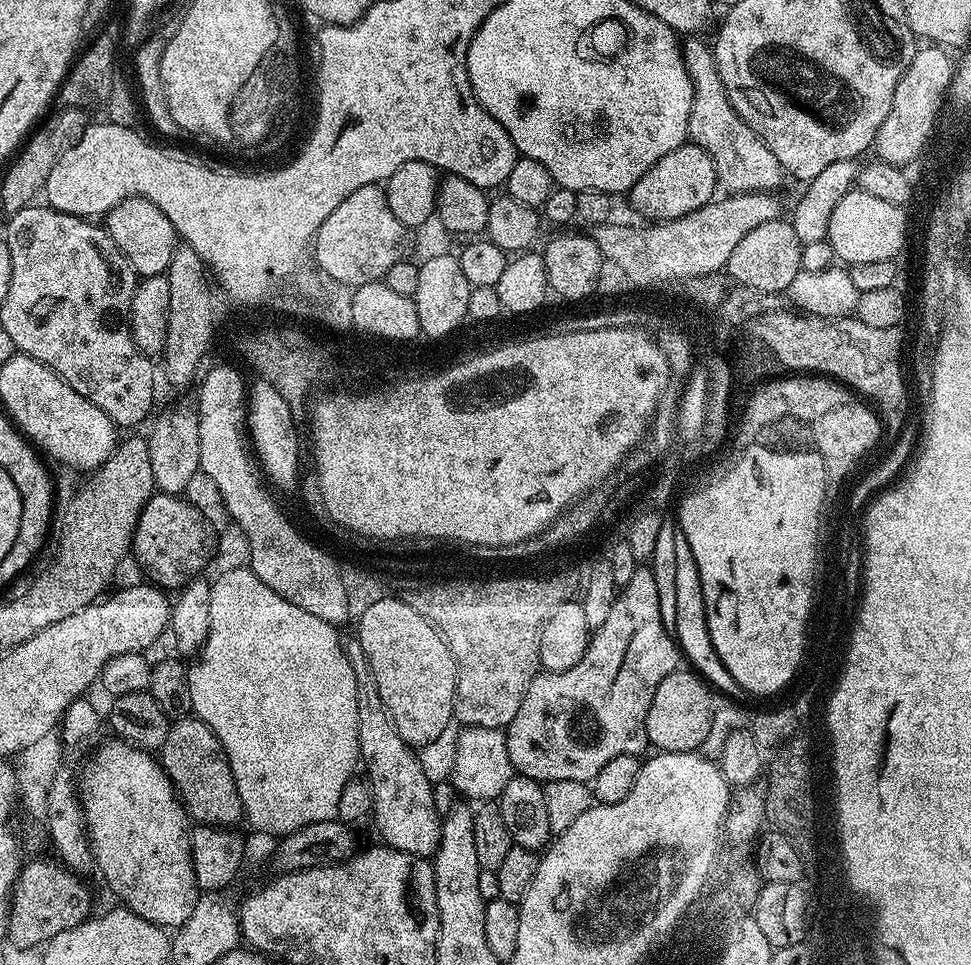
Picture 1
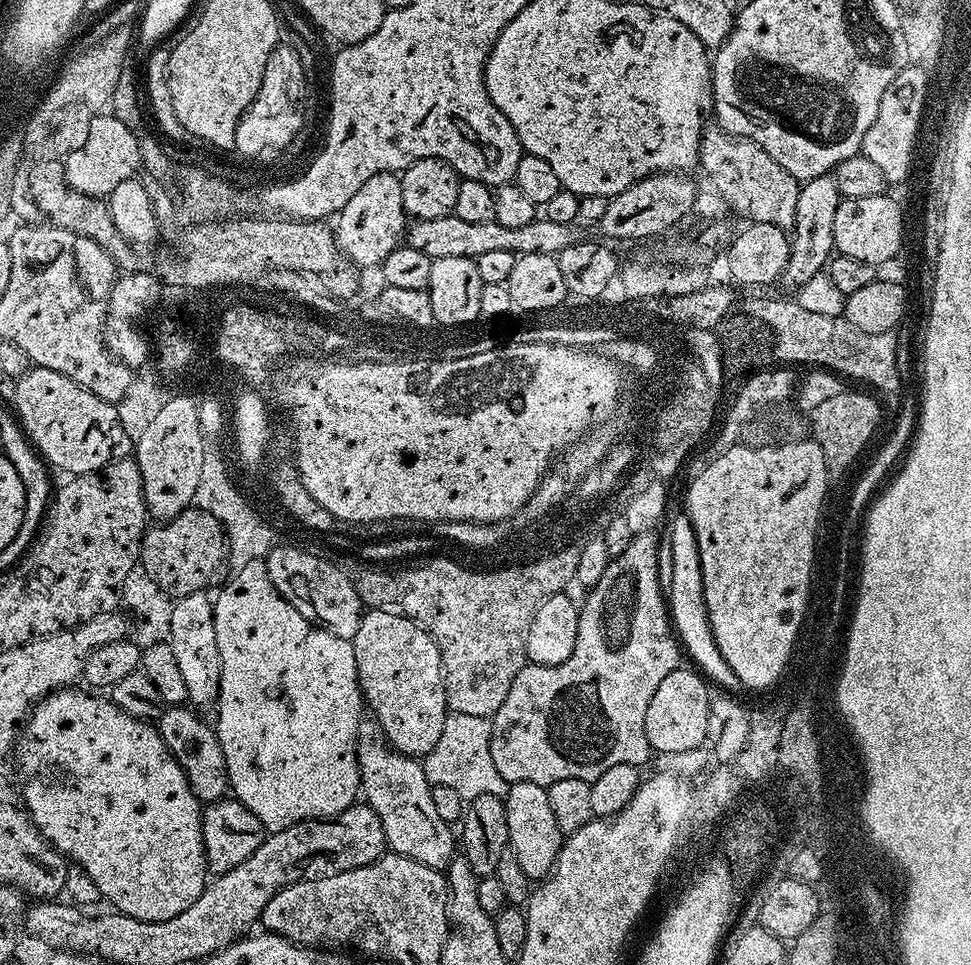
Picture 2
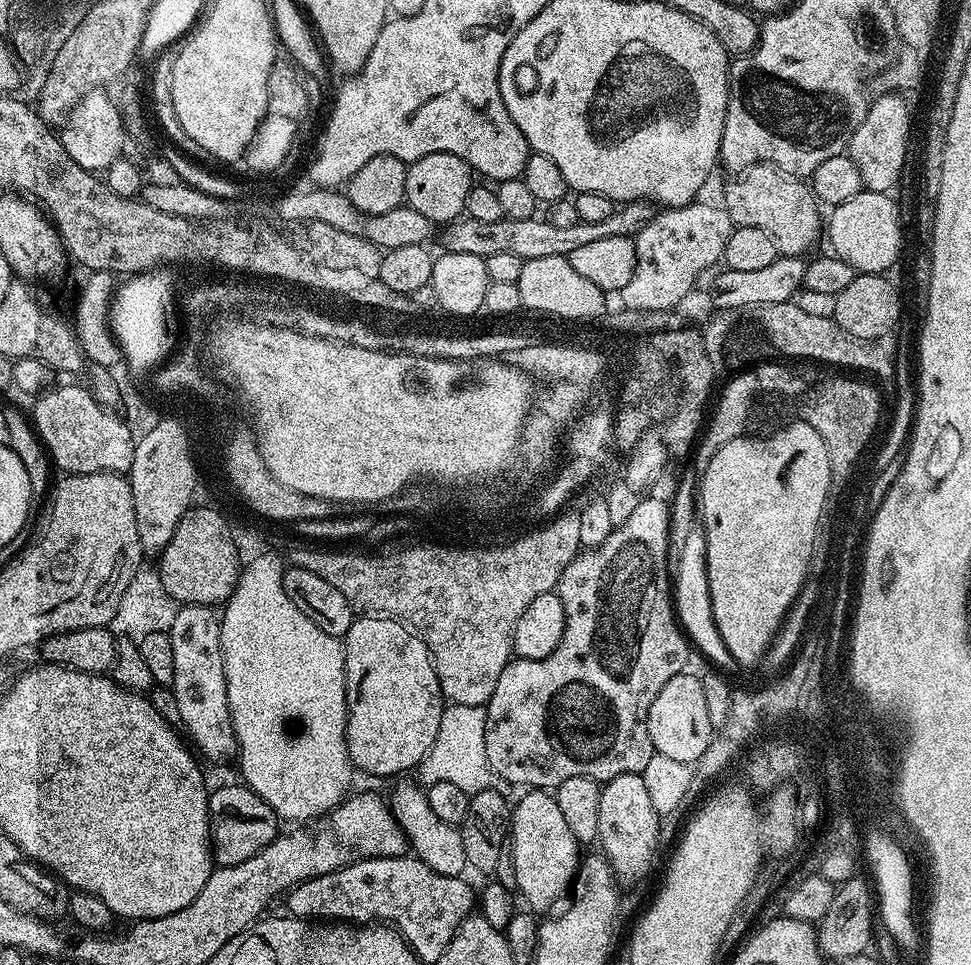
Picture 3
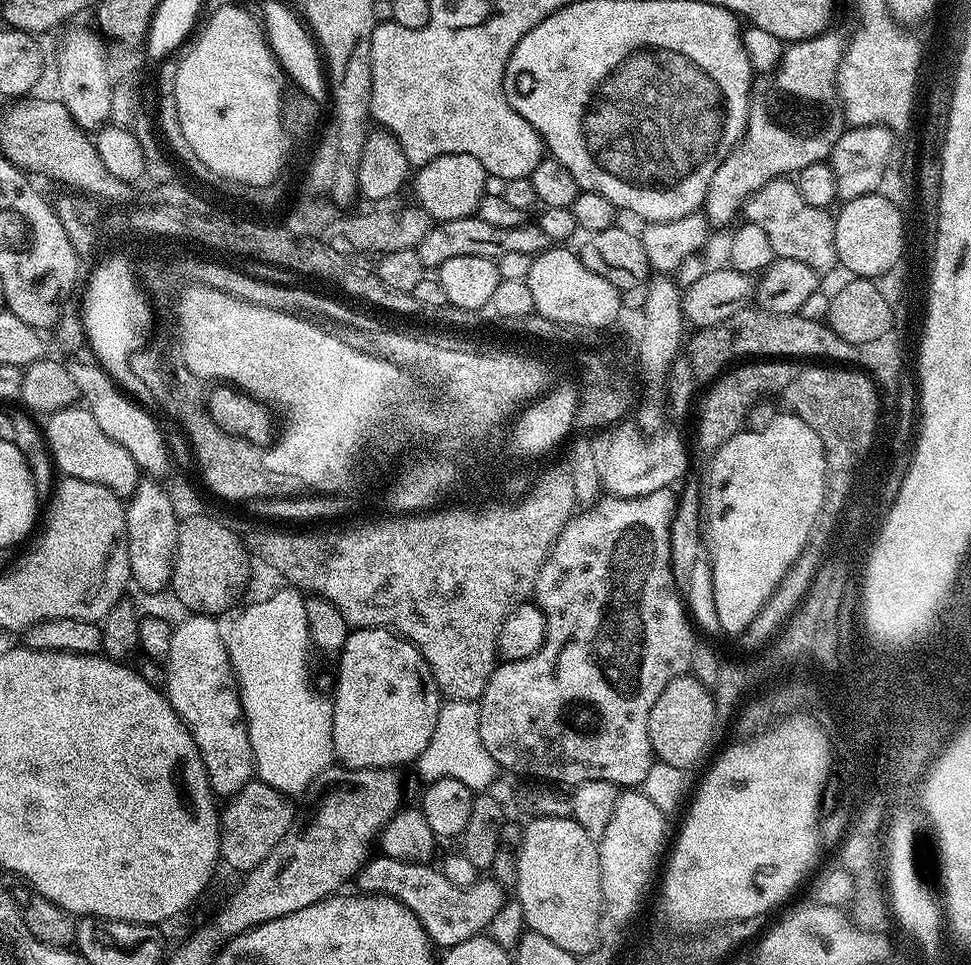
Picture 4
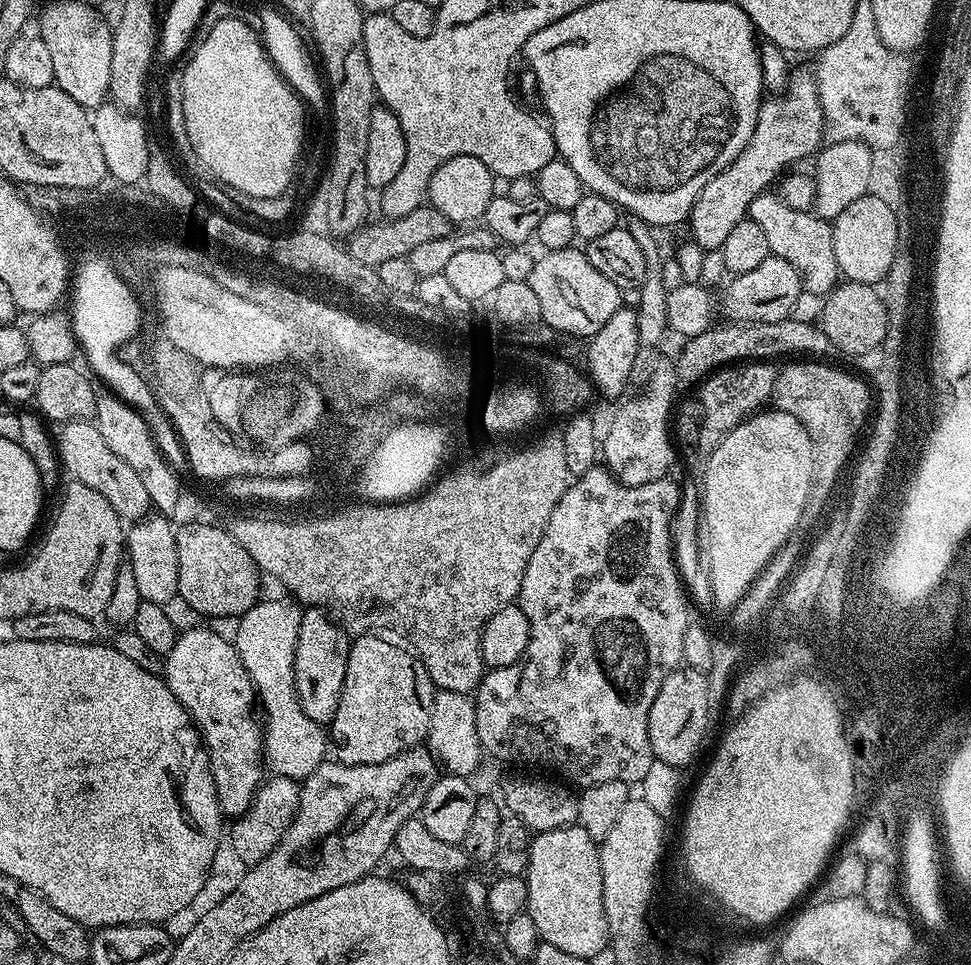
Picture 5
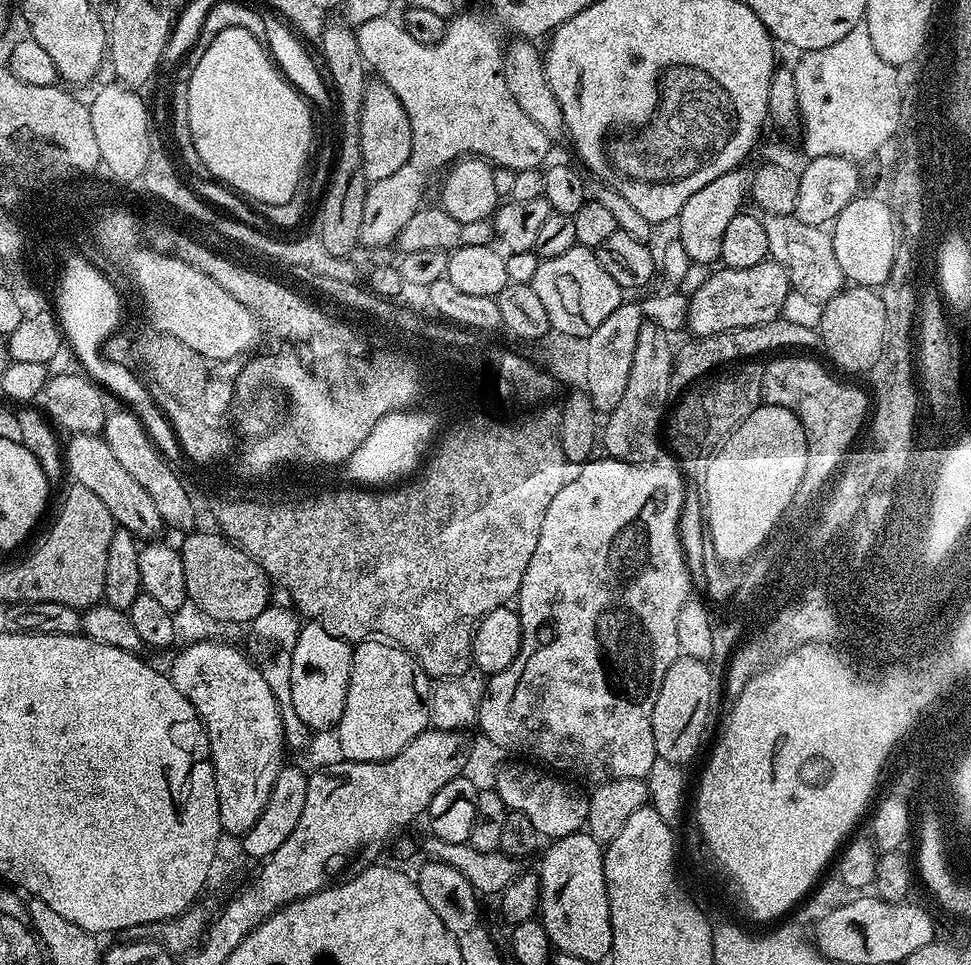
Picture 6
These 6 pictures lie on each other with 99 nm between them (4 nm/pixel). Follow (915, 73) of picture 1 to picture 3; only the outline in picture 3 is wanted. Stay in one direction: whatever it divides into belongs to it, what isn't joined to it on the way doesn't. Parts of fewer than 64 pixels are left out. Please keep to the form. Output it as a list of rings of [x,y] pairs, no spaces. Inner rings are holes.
[[[898,99],[881,100],[873,108],[869,103],[866,118],[854,130],[852,141],[848,144],[847,155],[852,157],[854,166],[862,170],[864,186],[870,192],[891,193],[892,187],[904,176],[906,169],[901,165],[904,153],[904,138],[908,126],[908,112]]]

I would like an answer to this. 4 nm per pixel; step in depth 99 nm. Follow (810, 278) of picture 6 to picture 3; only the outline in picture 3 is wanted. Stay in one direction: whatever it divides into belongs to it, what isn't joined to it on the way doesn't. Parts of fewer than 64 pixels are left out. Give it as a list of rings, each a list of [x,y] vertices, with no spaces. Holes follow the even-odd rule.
[[[755,164],[732,178],[724,188],[722,207],[733,225],[766,230],[780,256],[807,257],[807,252],[822,240],[822,208],[811,187],[801,177],[791,176],[773,164]]]

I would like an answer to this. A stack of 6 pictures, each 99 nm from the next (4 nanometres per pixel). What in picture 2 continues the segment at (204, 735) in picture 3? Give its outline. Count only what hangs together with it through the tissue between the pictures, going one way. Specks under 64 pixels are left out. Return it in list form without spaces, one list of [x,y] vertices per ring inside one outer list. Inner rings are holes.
[[[207,591],[179,597],[168,616],[167,643],[172,645],[174,658],[186,682],[188,704],[193,709],[211,709],[220,693],[220,655],[218,638],[214,638],[214,600]]]

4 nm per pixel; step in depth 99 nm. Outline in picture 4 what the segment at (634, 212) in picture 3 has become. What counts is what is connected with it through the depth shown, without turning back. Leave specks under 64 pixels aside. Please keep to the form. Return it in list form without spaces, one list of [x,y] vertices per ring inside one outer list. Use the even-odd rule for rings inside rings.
[[[479,214],[466,218],[450,218],[433,223],[428,229],[426,238],[416,249],[418,258],[422,258],[425,269],[439,270],[442,262],[450,262],[450,258],[490,258],[499,260],[506,254],[526,254],[533,258],[547,252],[550,241],[540,229],[539,223],[525,222],[518,226],[493,226],[491,222],[482,222]]]

